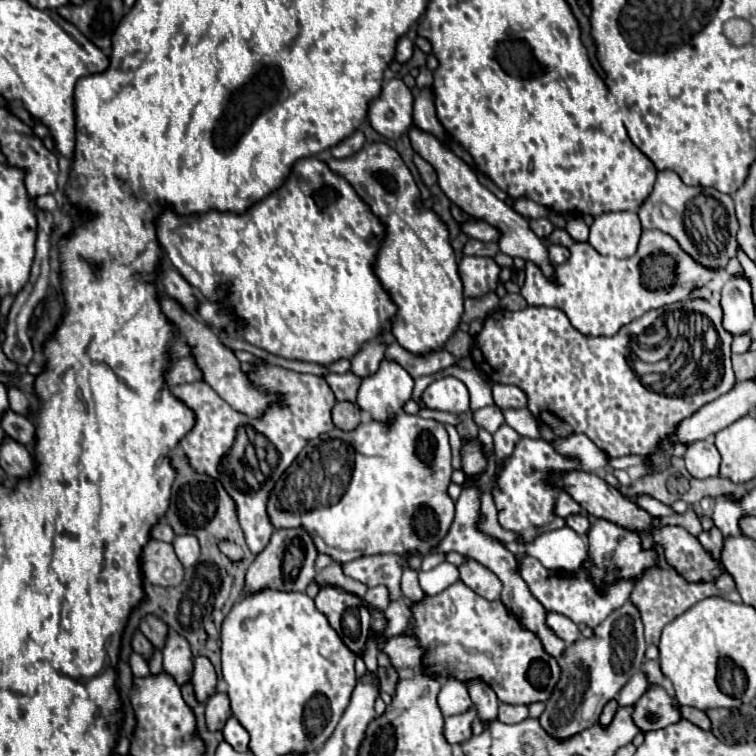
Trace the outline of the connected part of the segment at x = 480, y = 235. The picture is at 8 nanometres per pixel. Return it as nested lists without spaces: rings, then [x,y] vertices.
[[[470,219],[460,223],[460,229],[478,241],[496,241],[496,229],[492,225],[488,225],[486,221],[478,221],[478,219]]]

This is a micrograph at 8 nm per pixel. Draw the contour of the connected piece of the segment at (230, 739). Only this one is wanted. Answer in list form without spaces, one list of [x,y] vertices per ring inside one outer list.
[[[230,717],[230,719],[226,721],[226,725],[224,725],[224,729],[222,729],[222,735],[224,735],[224,741],[230,743],[236,751],[248,751],[248,741],[250,741],[250,737],[248,737],[246,729],[244,729],[234,717]]]

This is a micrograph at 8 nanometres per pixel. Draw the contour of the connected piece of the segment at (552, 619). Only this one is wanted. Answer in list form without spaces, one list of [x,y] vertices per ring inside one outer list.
[[[546,611],[546,627],[552,629],[566,645],[572,645],[580,637],[578,627],[568,617],[562,617],[562,613]]]

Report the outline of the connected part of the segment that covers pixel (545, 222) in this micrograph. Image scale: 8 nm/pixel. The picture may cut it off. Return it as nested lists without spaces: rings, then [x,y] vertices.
[[[542,217],[542,219],[532,219],[532,221],[530,221],[530,229],[532,229],[540,239],[544,239],[544,237],[548,237],[548,235],[554,231],[554,225],[550,223],[550,219]]]

